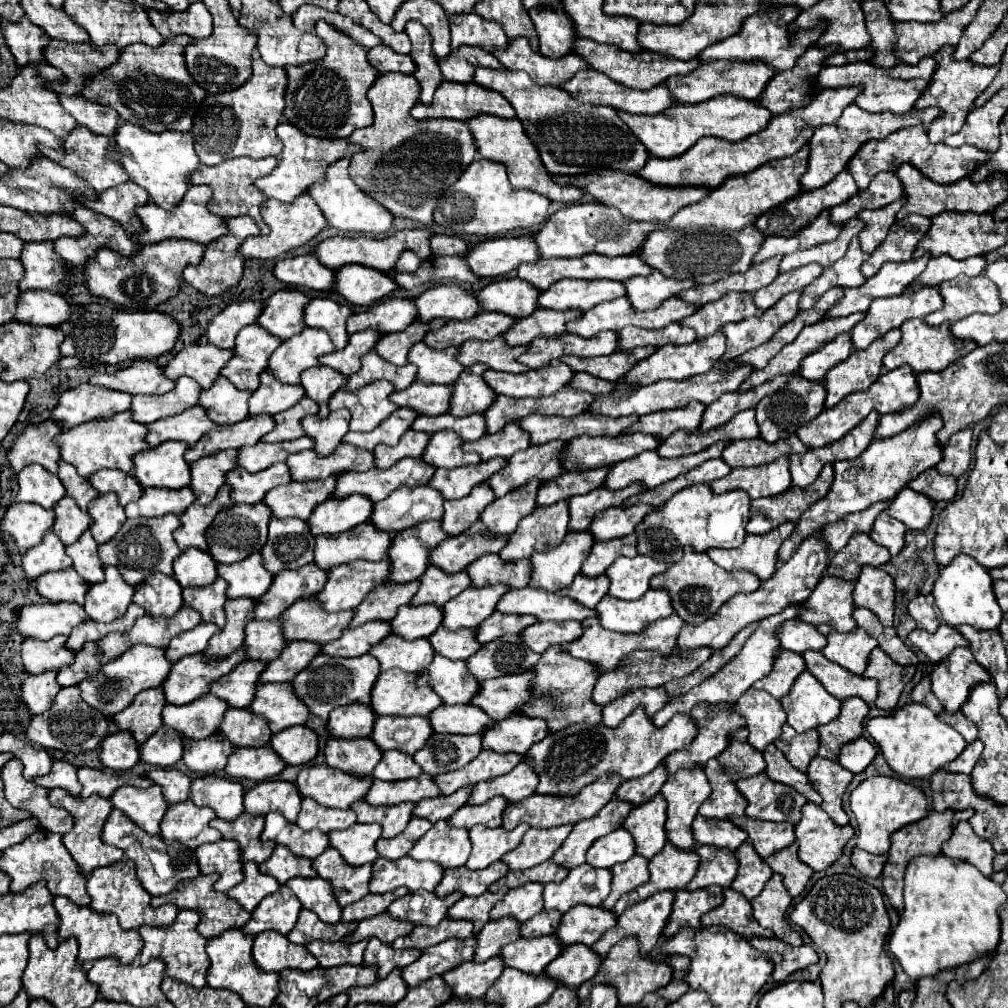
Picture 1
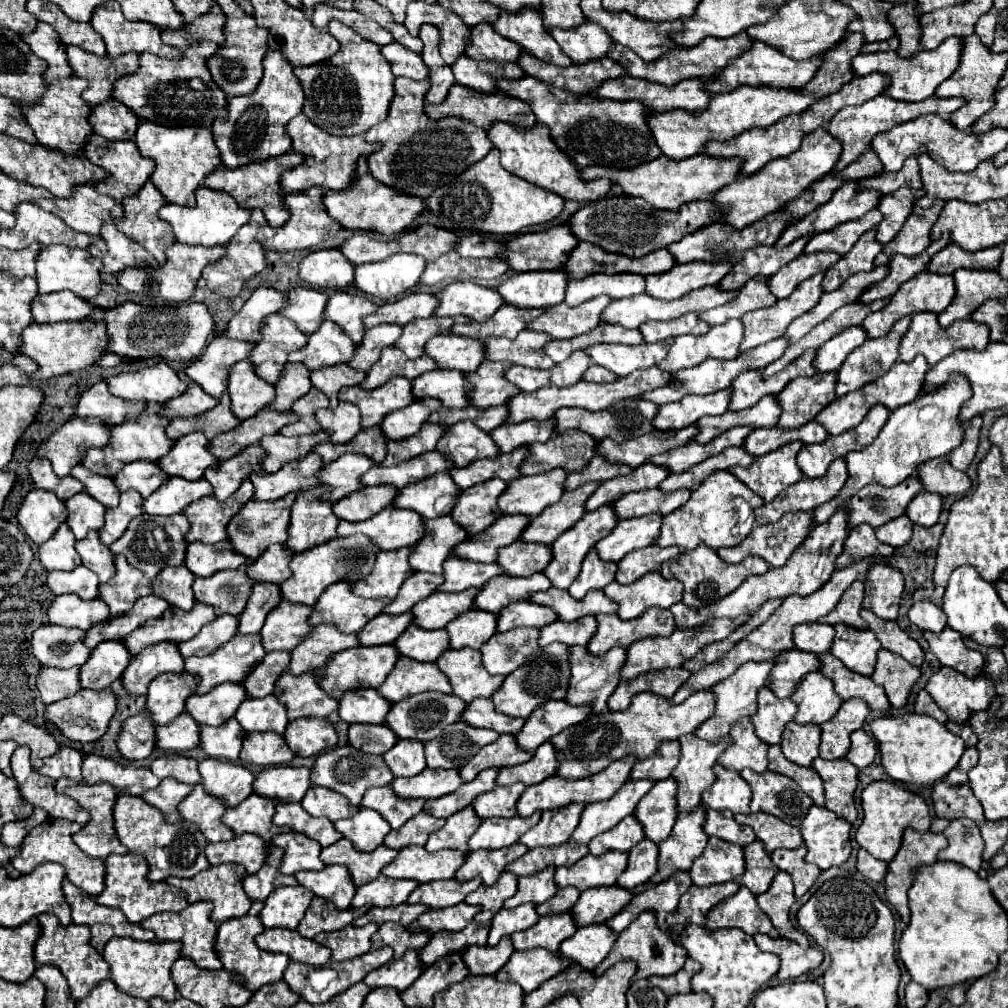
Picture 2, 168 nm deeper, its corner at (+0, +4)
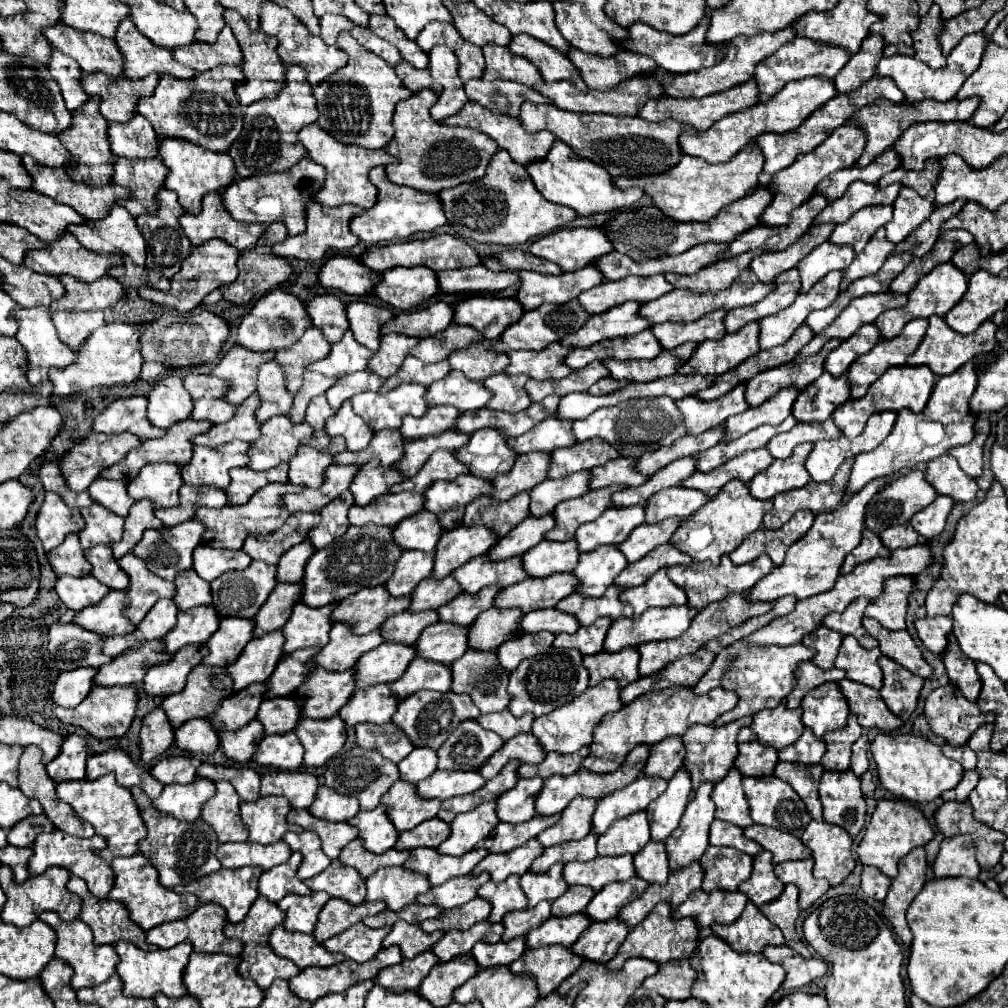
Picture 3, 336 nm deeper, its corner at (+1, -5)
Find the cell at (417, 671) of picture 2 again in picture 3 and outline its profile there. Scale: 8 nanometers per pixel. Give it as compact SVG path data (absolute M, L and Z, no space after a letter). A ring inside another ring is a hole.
M415 658L407 672L397 682L391 682L389 688L399 700L405 700L419 690L447 692L451 690L451 668L445 664L431 664L429 660Z

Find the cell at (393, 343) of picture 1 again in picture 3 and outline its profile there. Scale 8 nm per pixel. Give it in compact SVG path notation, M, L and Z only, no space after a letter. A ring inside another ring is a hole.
M451 324L435 336L421 338L419 344L409 350L409 354L423 360L425 364L433 364L433 362L445 360L453 350L465 348L471 342L479 342L479 340L483 340L483 336L479 336L479 332L475 332L475 328Z

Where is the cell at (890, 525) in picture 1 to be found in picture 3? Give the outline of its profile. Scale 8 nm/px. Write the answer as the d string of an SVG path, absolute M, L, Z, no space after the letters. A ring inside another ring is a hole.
M911 524L885 528L879 536L881 536L883 546L889 548L889 550L897 550L897 548L911 548L911 546L917 544L917 538L919 538L919 534L913 530Z

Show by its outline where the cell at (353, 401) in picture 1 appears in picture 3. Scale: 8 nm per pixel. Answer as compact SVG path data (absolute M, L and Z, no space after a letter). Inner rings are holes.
M401 384L385 394L363 392L351 398L353 412L359 414L373 432L385 428L399 428L403 416L423 416L427 404L423 400L425 386L421 384Z

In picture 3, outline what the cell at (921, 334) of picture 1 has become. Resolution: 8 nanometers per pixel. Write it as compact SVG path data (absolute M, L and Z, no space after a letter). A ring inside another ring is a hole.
M931 316L925 336L923 336L919 348L907 358L907 364L909 366L925 364L933 370L933 374L945 376L945 374L953 374L957 368L961 368L963 364L967 364L981 352L989 354L993 348L995 348L995 326L989 320L987 320L987 324L981 324L971 336L959 336L957 332L951 332L951 328L947 328L947 324L941 316Z

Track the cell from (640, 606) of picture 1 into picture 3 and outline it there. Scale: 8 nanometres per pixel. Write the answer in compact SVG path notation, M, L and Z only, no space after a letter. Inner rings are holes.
M665 568L655 572L645 584L641 584L637 588L623 590L619 594L619 600L623 600L623 602L633 606L633 610L635 610L633 618L639 618L647 608L653 608L653 606L669 608L669 606L687 604L685 592L667 578Z

